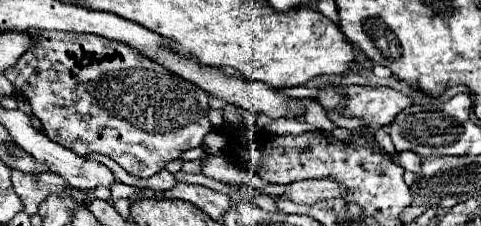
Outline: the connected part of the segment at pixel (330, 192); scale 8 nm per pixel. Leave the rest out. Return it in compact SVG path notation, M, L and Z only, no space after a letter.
M323 178L323 180L299 180L287 184L281 196L291 198L291 202L297 204L311 204L311 202L323 202L327 198L337 198L343 194L345 194L345 186L335 184L329 178Z

